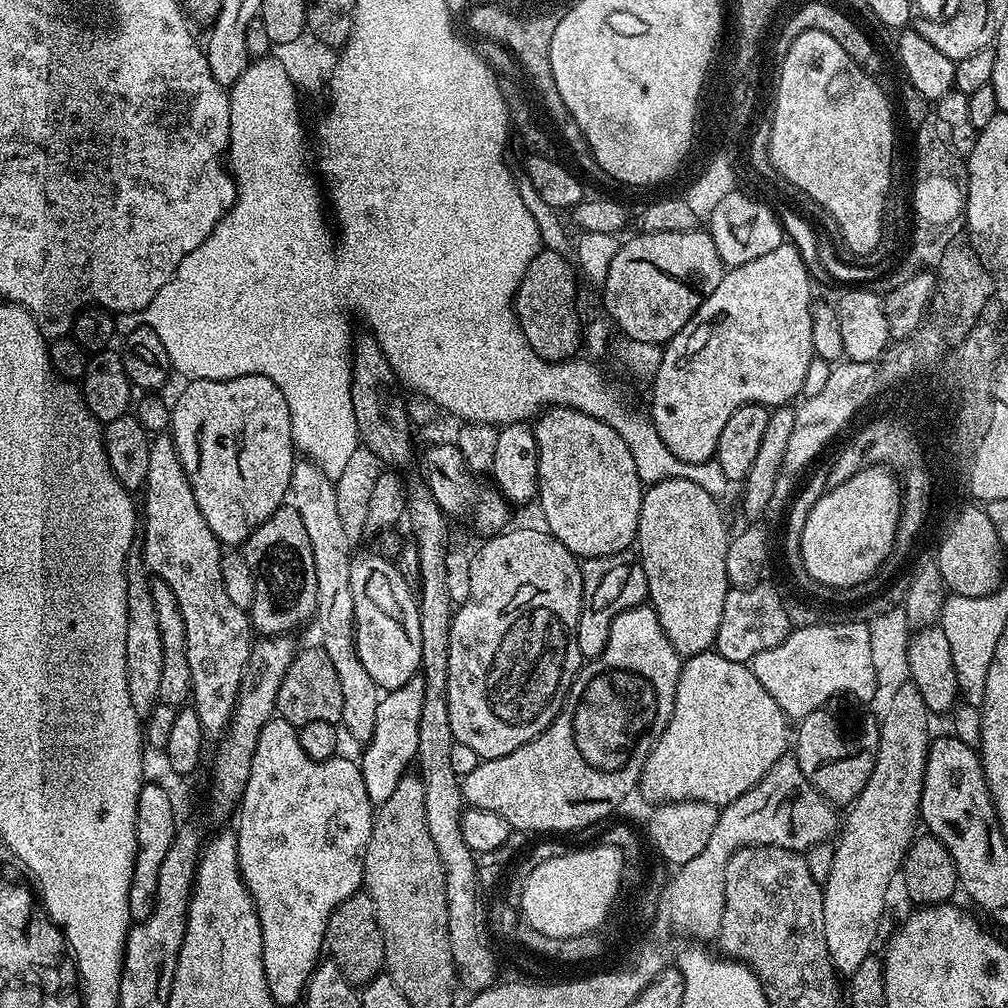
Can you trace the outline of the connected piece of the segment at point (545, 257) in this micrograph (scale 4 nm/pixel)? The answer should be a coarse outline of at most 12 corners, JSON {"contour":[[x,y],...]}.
{"contour":[[537,251],[516,291],[516,317],[541,361],[582,348],[578,272]]}

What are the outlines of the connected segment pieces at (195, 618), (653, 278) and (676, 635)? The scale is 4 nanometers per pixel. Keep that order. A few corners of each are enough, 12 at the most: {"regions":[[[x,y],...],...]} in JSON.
{"regions":[[[171,435],[150,443],[144,567],[186,622],[191,703],[232,720],[254,629],[222,586]],[[711,231],[621,243],[602,285],[613,325],[663,346],[714,294]],[[647,485],[635,543],[684,658],[709,651],[730,587],[717,497]]]}

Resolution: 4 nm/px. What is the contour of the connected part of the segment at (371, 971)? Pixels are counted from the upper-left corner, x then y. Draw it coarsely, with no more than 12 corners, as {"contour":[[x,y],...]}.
{"contour":[[356,892],[334,910],[326,952],[351,984],[381,975],[374,902]]}

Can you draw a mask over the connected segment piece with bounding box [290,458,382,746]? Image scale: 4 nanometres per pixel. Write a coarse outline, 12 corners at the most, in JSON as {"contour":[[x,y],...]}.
{"contour":[[299,459],[290,502],[314,553],[319,647],[361,744],[382,692],[356,649],[352,538],[336,485]]}

